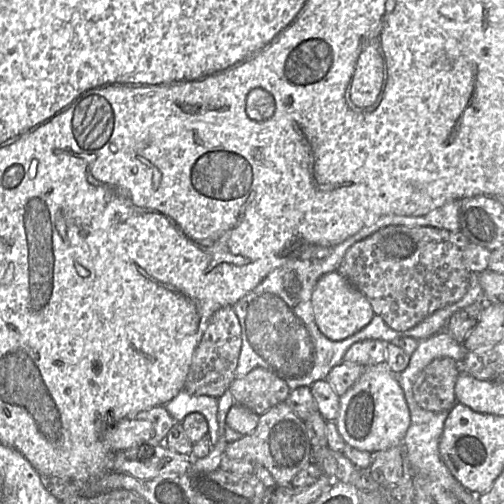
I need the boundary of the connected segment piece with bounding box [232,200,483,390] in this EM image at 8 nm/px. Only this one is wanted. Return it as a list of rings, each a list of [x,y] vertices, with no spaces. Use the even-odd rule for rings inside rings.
[[[452,200],[422,216],[382,216],[337,245],[305,244],[291,250],[277,268],[232,306],[240,323],[242,339],[235,378],[242,378],[252,369],[261,367],[285,381],[290,390],[299,387],[310,388],[316,381],[326,380],[331,369],[343,361],[345,353],[354,343],[367,339],[391,343],[399,337],[412,337],[420,341],[445,330],[450,317],[456,311],[483,301],[478,272],[471,272],[468,289],[460,300],[435,311],[415,327],[402,332],[390,328],[375,314],[371,322],[359,332],[342,341],[332,341],[325,337],[316,325],[311,298],[318,280],[329,272],[337,271],[346,251],[356,242],[390,225],[431,226],[459,232],[459,208],[460,200]],[[296,258],[301,259],[301,266],[296,266]]]

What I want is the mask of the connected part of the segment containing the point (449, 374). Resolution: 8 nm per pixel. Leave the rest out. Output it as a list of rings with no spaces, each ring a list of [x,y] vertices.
[[[450,357],[430,362],[417,376],[413,396],[419,406],[432,412],[451,410],[456,404],[455,385],[460,364]]]

